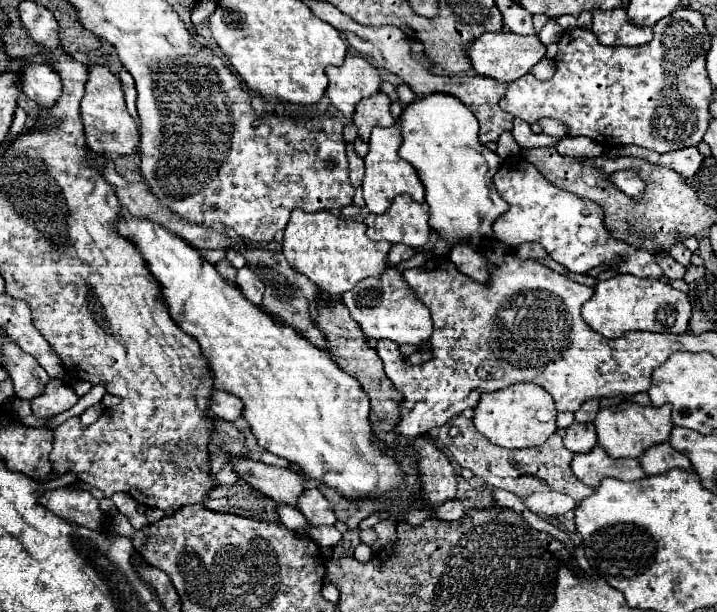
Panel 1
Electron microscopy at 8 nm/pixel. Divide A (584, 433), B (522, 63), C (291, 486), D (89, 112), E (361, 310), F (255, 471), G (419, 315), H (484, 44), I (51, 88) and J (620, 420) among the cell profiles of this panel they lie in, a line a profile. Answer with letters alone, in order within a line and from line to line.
A
B H
C F
D
E G
I
J

